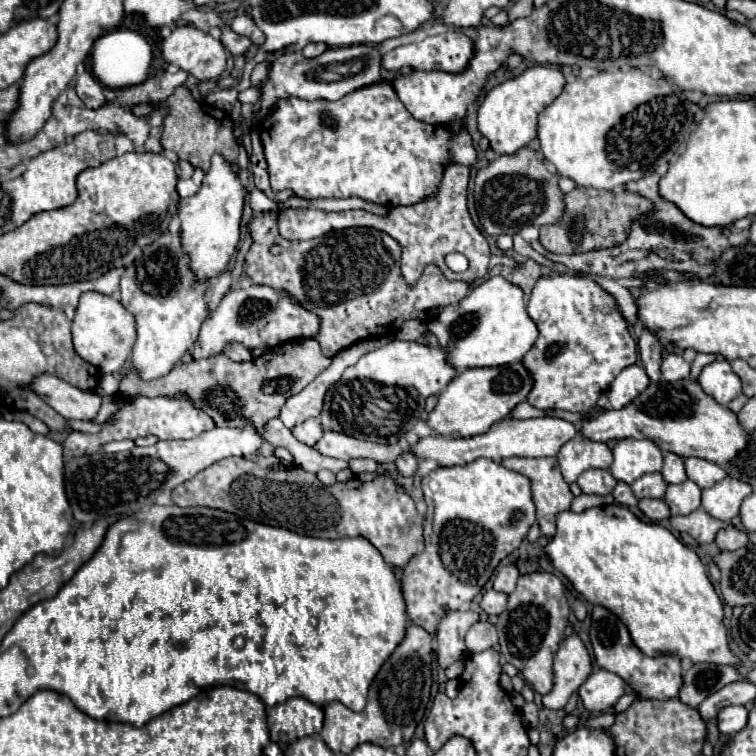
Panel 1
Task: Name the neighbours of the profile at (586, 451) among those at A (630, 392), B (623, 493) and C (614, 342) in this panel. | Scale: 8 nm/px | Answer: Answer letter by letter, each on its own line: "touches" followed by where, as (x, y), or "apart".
A: apart
B: apart
C: apart

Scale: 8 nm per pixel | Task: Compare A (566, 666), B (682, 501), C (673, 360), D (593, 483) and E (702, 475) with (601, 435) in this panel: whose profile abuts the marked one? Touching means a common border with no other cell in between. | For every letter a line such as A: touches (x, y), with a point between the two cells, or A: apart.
A: apart
B: apart
C: touches (674, 380)
D: apart
E: touches (705, 460)

